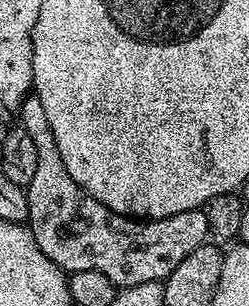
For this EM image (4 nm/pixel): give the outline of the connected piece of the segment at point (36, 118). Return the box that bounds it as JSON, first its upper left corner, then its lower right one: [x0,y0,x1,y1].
[17,96,209,288]

